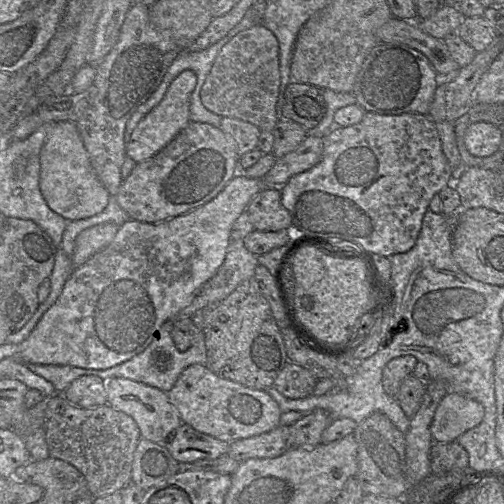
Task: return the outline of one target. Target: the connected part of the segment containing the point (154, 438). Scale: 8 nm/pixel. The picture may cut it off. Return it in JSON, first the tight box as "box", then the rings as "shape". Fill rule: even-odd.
{"box":[105,378,182,444],"shape":[[[127,378],[105,380],[107,405],[121,411],[136,422],[140,435],[157,444],[165,444],[182,424],[179,413],[170,403],[166,392]]]}

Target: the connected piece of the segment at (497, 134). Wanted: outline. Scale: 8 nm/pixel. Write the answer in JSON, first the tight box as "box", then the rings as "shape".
{"box":[464,122,502,157],"shape":[[[475,122],[468,126],[464,135],[464,144],[470,154],[476,157],[489,157],[500,147],[502,132],[490,122]]]}

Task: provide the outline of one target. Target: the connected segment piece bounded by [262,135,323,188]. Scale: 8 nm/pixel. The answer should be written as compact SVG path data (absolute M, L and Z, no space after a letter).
M310 136L292 152L278 158L263 177L266 188L280 188L289 179L314 167L322 158L323 137Z

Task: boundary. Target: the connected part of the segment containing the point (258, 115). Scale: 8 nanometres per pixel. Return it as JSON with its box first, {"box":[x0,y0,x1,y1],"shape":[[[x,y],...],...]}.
{"box":[201,24,280,131],"shape":[[[256,24],[232,37],[219,51],[201,88],[203,106],[221,116],[239,119],[257,126],[261,131],[274,129],[278,122],[276,103],[280,89],[279,44],[274,34],[262,24]]]}

